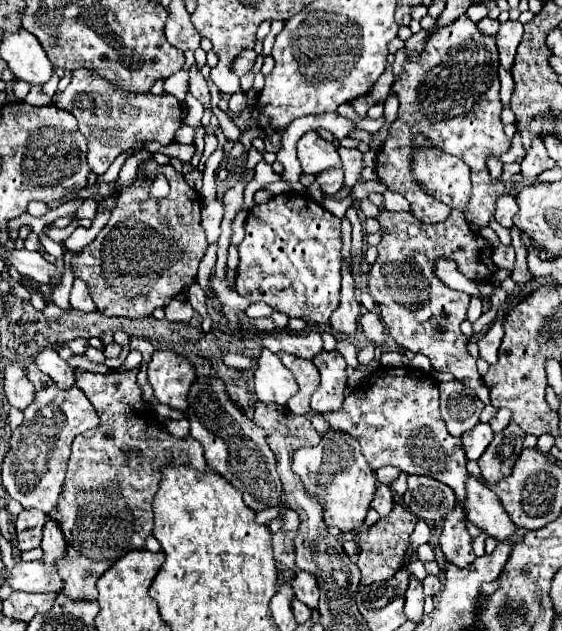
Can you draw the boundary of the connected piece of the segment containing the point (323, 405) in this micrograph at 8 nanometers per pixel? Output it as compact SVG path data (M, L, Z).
M323 351L313 359L315 367L321 373L321 385L311 397L311 409L315 413L327 413L341 409L341 403L345 399L345 385L347 385L347 363L341 353Z

